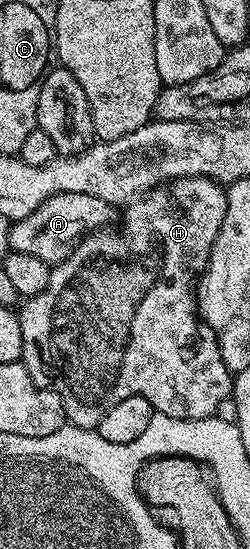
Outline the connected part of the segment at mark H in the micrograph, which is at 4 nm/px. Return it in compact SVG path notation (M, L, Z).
M177 178L166 184L160 184L155 187L154 190L147 191L146 194L127 203L125 209L121 214L121 222L123 218L123 238L119 234L107 234L111 232L92 232L87 237L80 240L69 257L63 262L54 263L51 266L51 275L49 276L49 284L45 288L45 292L41 292L37 296L26 299L22 303L23 310L18 311L19 319L21 320L21 340L23 341L23 356L22 363L27 367L29 376L33 376L33 380L41 388L46 390L55 390L61 396L61 404L65 408L67 413L67 422L73 426L80 426L86 430L93 430L98 427L99 421L105 416L105 412L109 412L109 408L113 408L113 404L121 404L121 400L129 400L129 396L141 395L145 400L149 400L152 411L157 414L164 414L165 416L173 416L174 418L210 418L216 413L215 410L223 401L230 399L233 394L233 372L225 364L225 360L221 356L221 348L217 344L214 334L210 332L204 332L201 329L200 319L197 317L197 279L200 277L202 271L207 268L207 261L211 258L211 245L215 242L215 237L219 234L219 229L223 223L223 217L225 216L225 208L227 207L227 195L224 187L220 183L215 182L212 178Z

